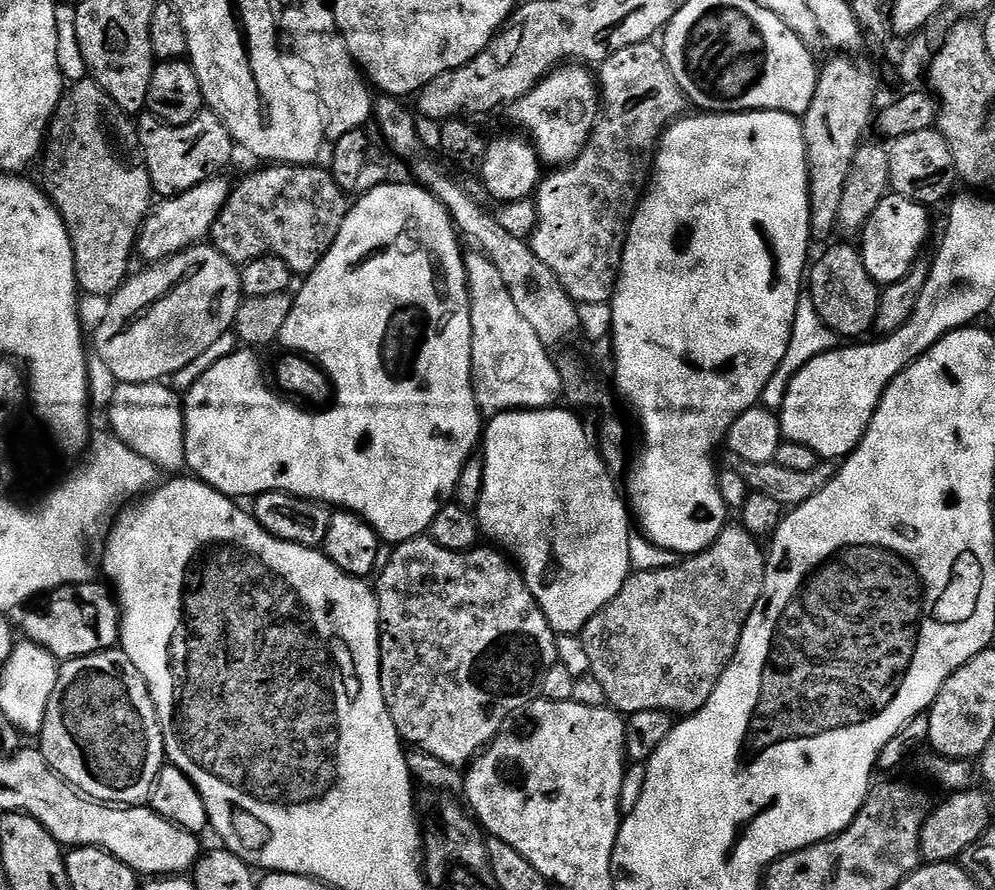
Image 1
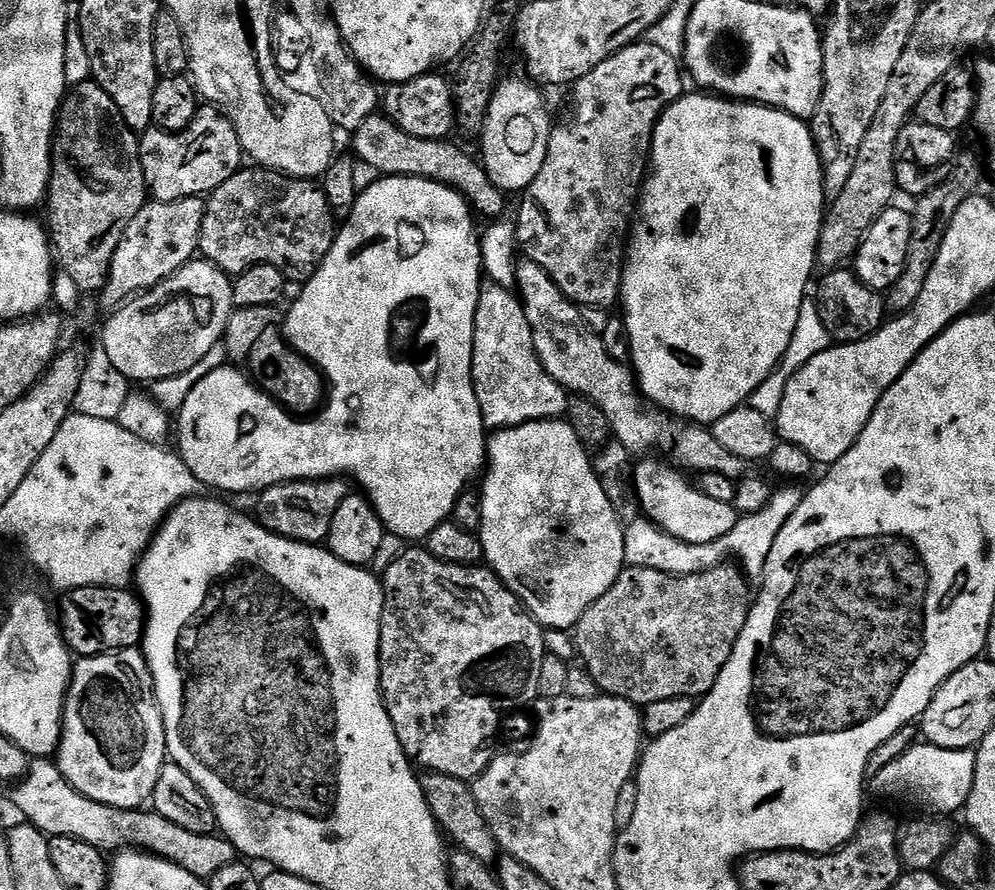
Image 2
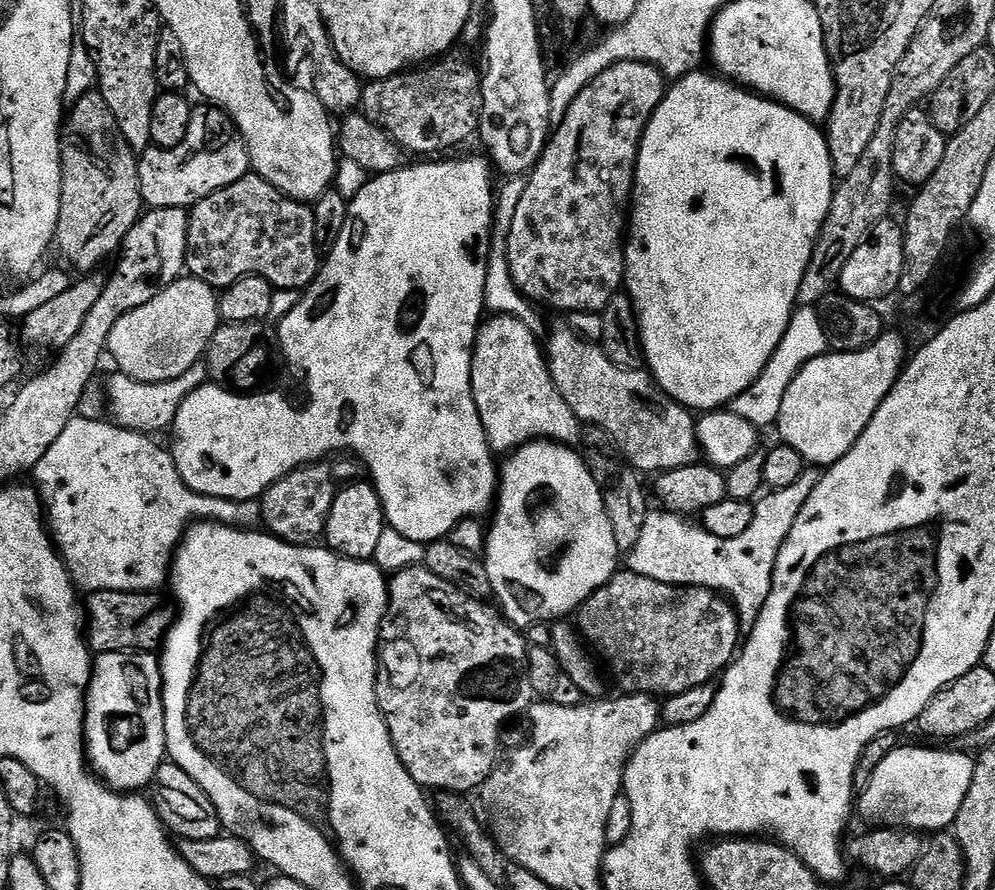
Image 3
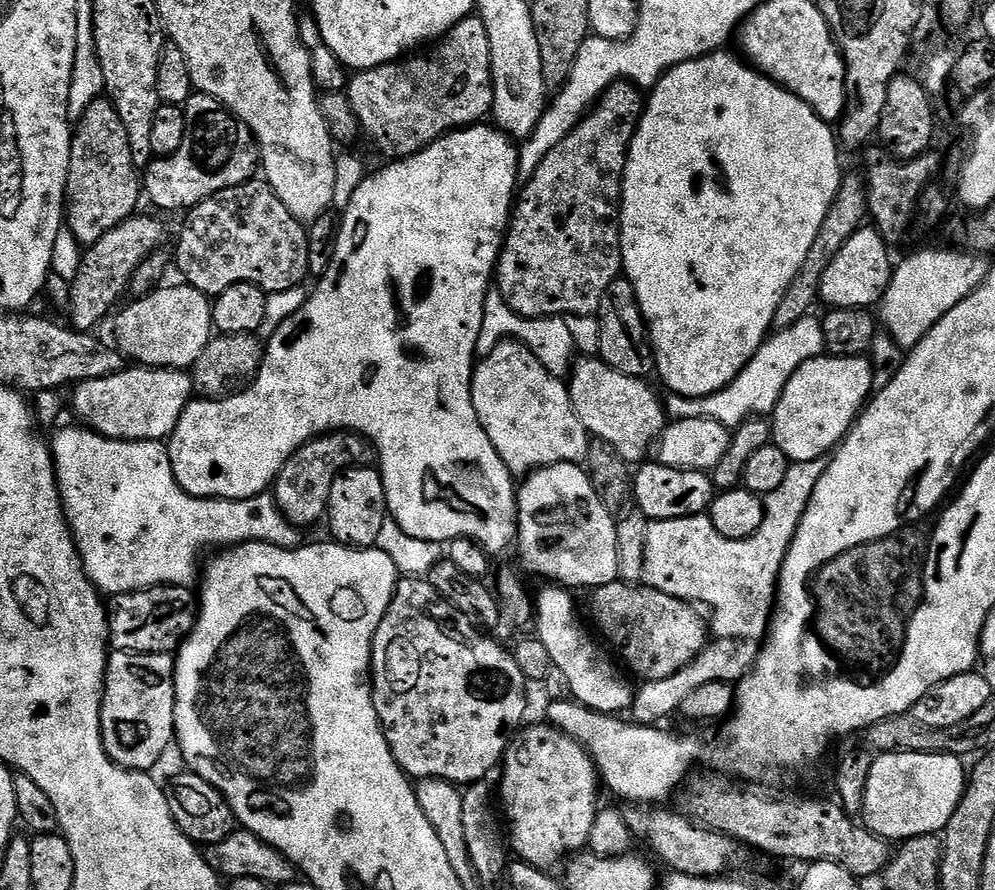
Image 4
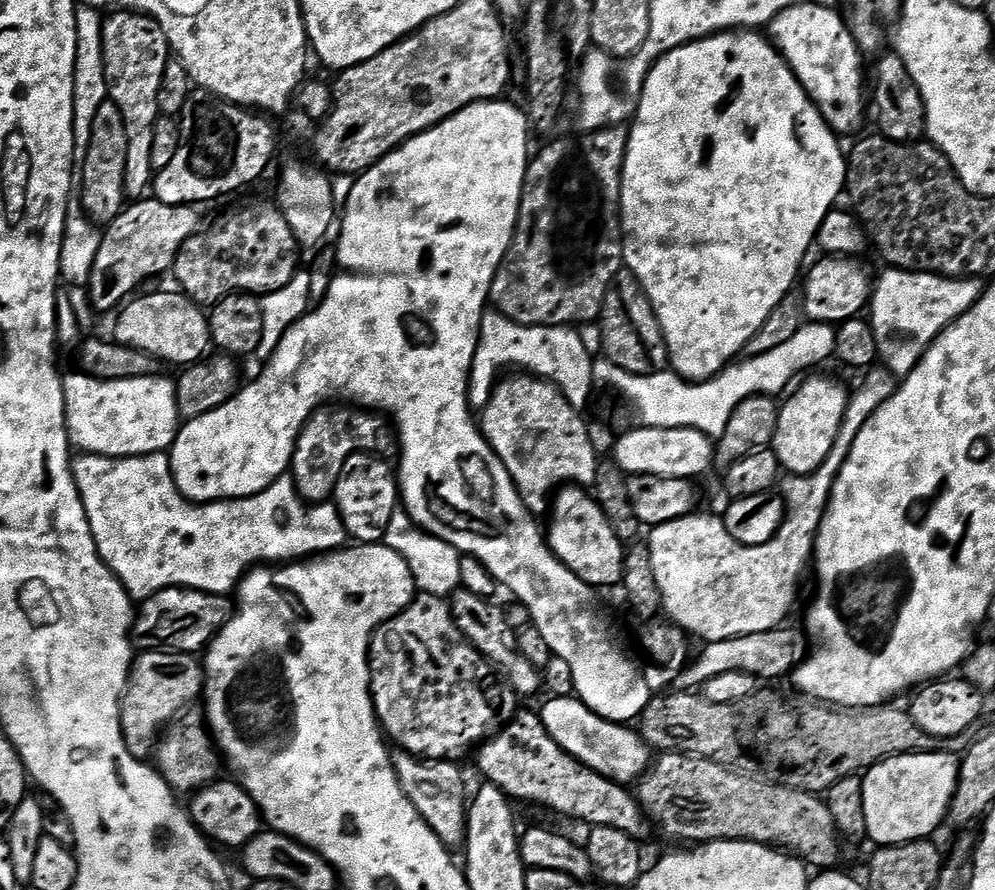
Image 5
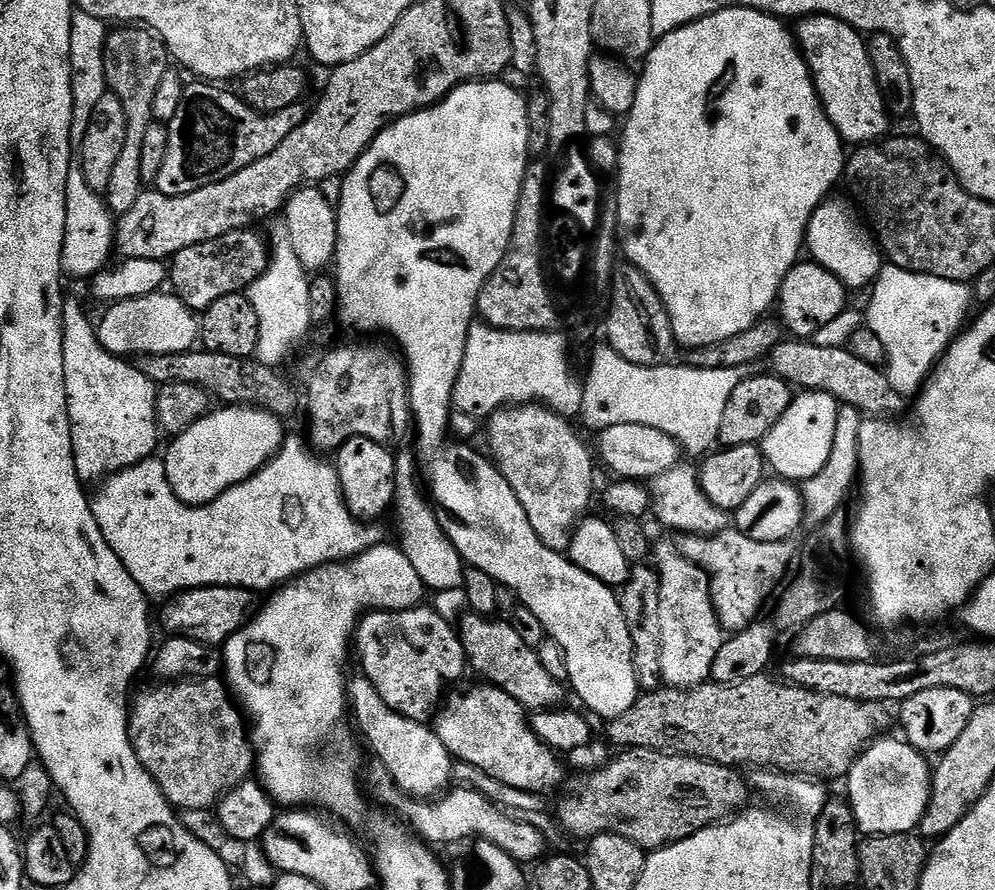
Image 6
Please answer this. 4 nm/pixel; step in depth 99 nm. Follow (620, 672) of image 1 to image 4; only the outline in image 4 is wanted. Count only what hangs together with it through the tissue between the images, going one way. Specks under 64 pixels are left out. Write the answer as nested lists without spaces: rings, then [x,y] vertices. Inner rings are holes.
[[[617,578],[606,586],[595,589],[592,596],[592,620],[596,623],[595,631],[605,636],[616,647],[616,652],[628,663],[627,671],[640,676],[641,681],[670,678],[670,674],[678,674],[682,666],[694,662],[702,649],[710,643],[710,628],[700,617],[701,609],[687,600],[679,600],[670,594],[662,594],[662,590],[654,590],[643,582],[625,584]]]

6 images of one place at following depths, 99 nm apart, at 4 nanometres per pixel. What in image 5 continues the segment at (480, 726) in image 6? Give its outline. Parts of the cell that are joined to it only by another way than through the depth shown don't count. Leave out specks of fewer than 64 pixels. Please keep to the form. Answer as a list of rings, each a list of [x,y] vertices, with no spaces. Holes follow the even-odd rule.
[[[535,711],[518,713],[516,720],[502,728],[479,745],[480,772],[487,783],[501,788],[513,801],[529,800],[544,808],[553,808],[560,816],[585,820],[585,825],[593,828],[610,826],[638,841],[647,841],[650,824],[640,811],[640,801],[635,795],[629,794],[625,785],[598,774],[566,754],[566,750],[546,734]]]

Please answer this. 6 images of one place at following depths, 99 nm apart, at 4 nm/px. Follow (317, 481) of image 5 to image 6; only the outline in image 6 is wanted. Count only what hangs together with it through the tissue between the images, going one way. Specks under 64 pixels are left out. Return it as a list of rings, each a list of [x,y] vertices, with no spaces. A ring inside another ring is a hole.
[[[348,344],[345,348],[332,348],[316,364],[316,373],[308,380],[308,438],[307,443],[320,452],[335,453],[350,438],[370,438],[374,442],[388,446],[392,439],[400,440],[410,432],[410,409],[408,406],[408,370],[403,355],[395,347],[387,348],[384,344]]]

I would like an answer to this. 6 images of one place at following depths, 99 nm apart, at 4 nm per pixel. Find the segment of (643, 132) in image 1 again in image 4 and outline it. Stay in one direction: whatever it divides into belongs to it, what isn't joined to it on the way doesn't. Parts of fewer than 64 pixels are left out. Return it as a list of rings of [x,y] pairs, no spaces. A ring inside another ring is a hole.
[[[617,80],[604,91],[603,96],[596,101],[594,107],[585,115],[584,119],[576,124],[576,128],[542,158],[542,162],[534,170],[530,179],[523,181],[518,195],[514,200],[514,207],[510,217],[506,243],[500,249],[500,259],[496,262],[494,273],[494,288],[502,294],[506,306],[514,310],[519,316],[562,316],[567,318],[570,314],[586,314],[589,318],[599,313],[601,304],[605,303],[608,291],[616,279],[621,279],[624,259],[620,253],[620,199],[622,198],[622,186],[624,185],[624,167],[628,161],[628,148],[640,125],[640,116],[644,112],[646,96],[635,84],[626,80]]]

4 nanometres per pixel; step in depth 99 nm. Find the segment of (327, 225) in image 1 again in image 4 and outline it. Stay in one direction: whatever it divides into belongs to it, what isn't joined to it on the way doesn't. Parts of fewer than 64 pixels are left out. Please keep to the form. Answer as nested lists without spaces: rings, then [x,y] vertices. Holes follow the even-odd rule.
[[[253,178],[244,184],[218,190],[218,194],[193,206],[184,218],[180,237],[176,240],[174,268],[184,275],[181,276],[183,283],[197,288],[203,296],[215,298],[222,294],[222,290],[230,290],[230,286],[235,284],[257,284],[271,294],[301,287],[304,279],[309,279],[308,229],[301,220],[294,218],[294,214],[290,214],[290,210],[286,210],[286,206],[282,206],[282,198],[274,194],[263,178]]]

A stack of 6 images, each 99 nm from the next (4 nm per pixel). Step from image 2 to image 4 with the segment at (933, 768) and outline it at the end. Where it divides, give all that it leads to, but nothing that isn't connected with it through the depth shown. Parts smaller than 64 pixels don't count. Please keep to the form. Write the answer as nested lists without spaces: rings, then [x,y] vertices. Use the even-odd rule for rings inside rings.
[[[881,753],[871,767],[867,783],[863,827],[889,842],[941,833],[964,796],[968,774],[963,764],[950,754]]]

